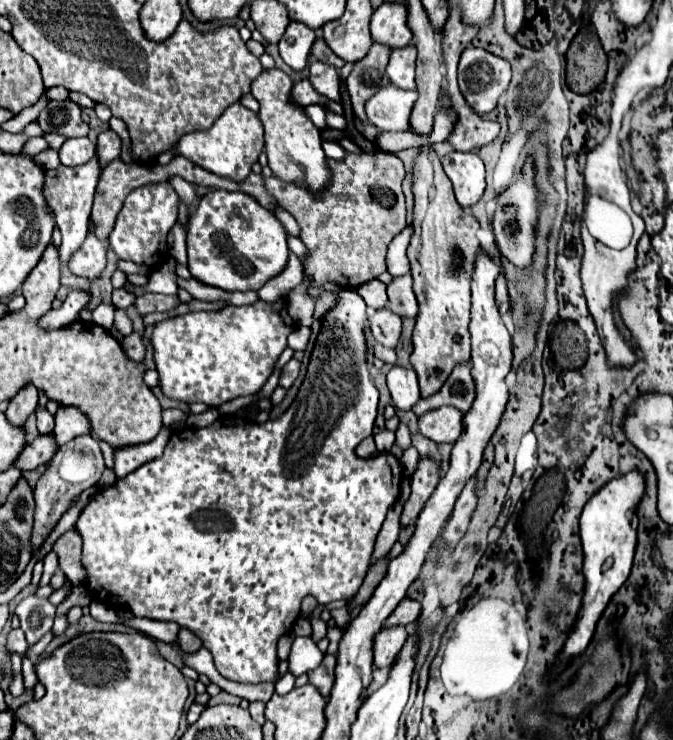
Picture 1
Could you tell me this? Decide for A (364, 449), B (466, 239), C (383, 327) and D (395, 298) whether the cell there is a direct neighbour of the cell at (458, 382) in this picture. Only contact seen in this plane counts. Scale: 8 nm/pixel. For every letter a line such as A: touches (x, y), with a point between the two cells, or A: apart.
A: apart
B: touches (446, 379)
C: apart
D: apart

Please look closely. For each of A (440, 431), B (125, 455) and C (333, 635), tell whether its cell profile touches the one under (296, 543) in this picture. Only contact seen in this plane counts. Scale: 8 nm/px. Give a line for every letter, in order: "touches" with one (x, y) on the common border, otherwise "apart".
A: apart
B: touches (150, 460)
C: apart

